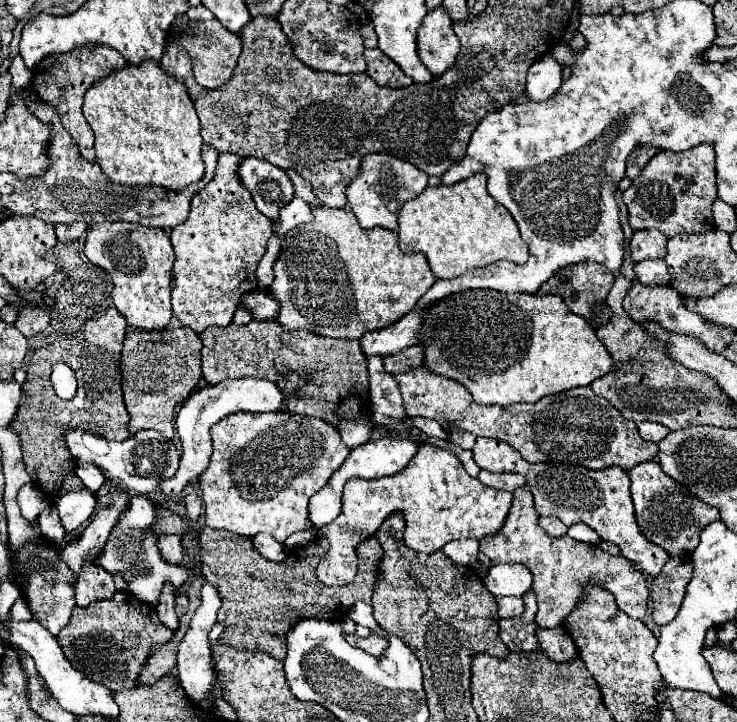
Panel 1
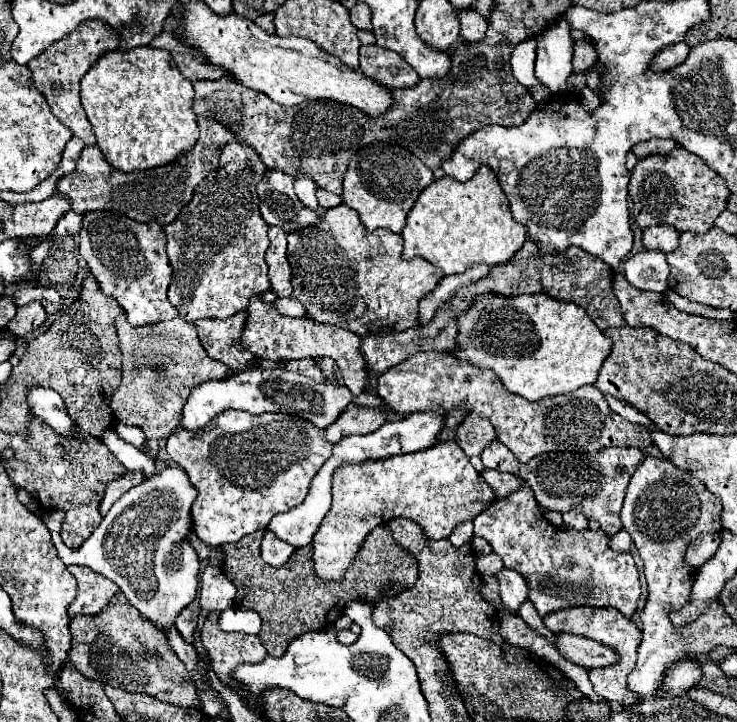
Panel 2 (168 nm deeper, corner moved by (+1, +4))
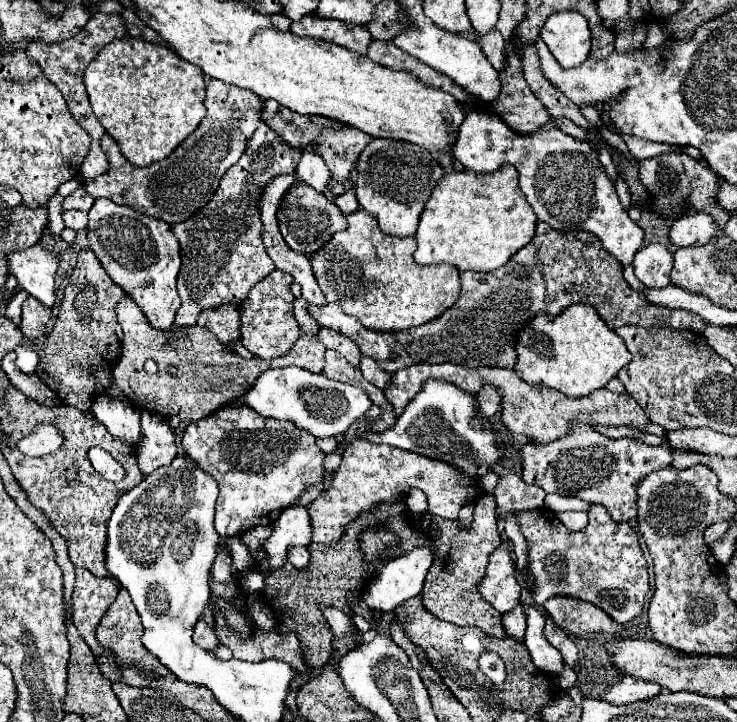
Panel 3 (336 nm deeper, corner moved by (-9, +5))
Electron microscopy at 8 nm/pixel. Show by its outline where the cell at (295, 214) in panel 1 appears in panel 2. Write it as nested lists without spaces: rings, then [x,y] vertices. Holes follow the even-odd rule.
[[[306,176],[298,178],[296,184],[294,184],[294,190],[296,190],[296,196],[300,198],[300,202],[302,202],[306,208],[318,210],[318,202],[316,202],[316,184],[314,184],[310,178],[306,178]]]

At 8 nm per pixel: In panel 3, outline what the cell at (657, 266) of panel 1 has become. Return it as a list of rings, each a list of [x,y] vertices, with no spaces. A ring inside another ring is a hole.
[[[646,245],[642,247],[632,261],[636,277],[646,287],[662,289],[670,283],[670,271],[672,271],[674,259],[666,245]]]

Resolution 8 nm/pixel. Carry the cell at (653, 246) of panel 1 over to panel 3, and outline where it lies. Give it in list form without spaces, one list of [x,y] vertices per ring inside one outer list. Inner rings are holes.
[[[708,213],[682,215],[680,219],[674,221],[674,225],[670,229],[670,239],[678,247],[704,245],[718,237],[720,237],[720,227],[714,223],[712,215],[708,215]]]

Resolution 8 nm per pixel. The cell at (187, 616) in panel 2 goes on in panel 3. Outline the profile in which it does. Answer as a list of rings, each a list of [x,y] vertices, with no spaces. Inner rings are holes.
[[[198,621],[194,627],[194,643],[206,651],[214,651],[220,645],[220,641],[214,635],[214,629],[210,629],[204,621]]]

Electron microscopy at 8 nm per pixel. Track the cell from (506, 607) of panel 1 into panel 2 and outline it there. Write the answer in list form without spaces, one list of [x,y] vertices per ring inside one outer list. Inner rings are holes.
[[[526,600],[520,608],[518,608],[518,614],[532,626],[532,628],[536,628],[542,636],[546,636],[550,642],[554,642],[554,638],[550,636],[550,630],[544,626],[544,622],[540,620],[540,616],[538,616],[538,612],[536,612],[536,608],[532,606],[532,602],[530,600]]]

